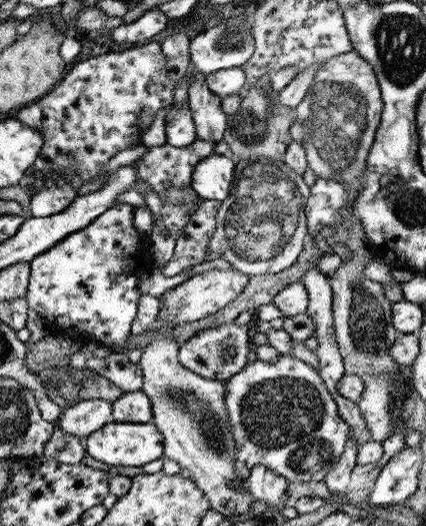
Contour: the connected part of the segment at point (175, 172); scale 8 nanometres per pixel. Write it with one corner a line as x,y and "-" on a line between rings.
194,139
191,143
183,147
175,147
164,143
160,146
148,146
147,151
140,156
131,166
135,168
138,179
148,182
154,193
162,193
170,187
180,188
189,184
192,180
194,165
213,152
215,144
212,141

